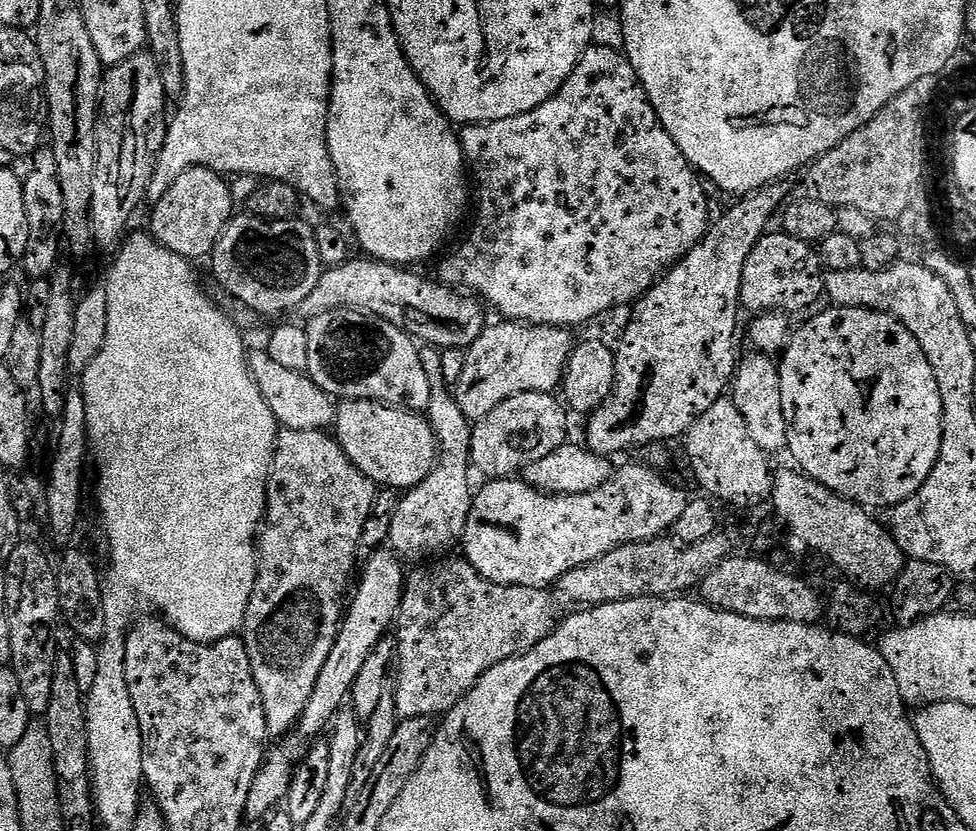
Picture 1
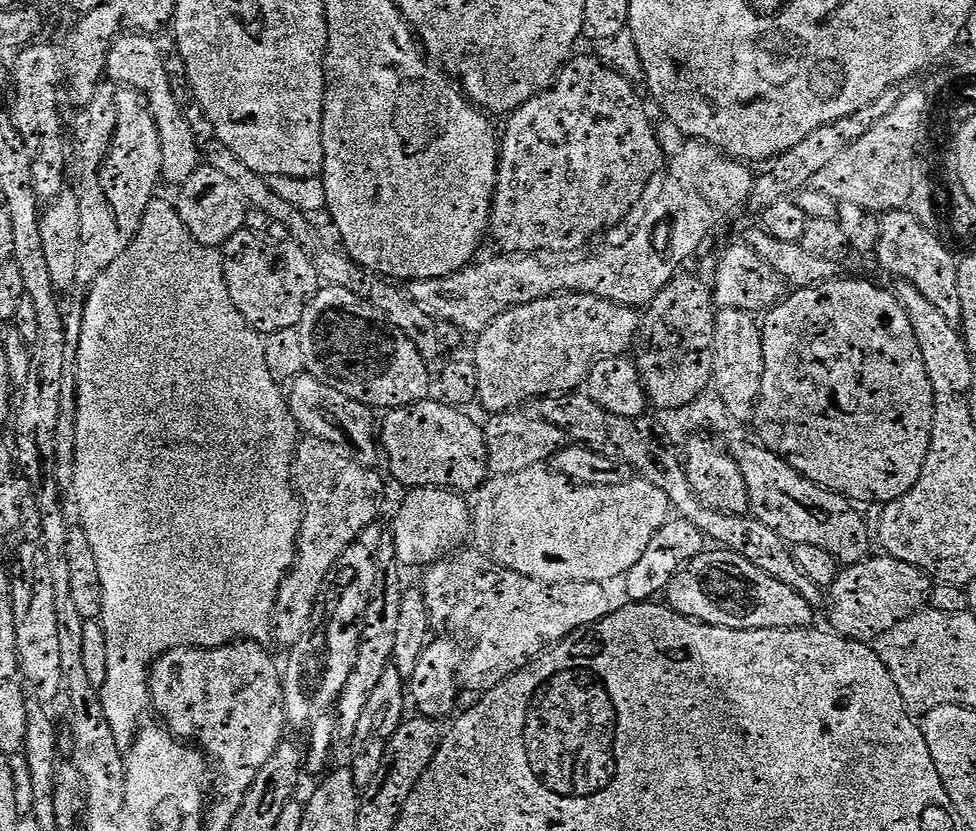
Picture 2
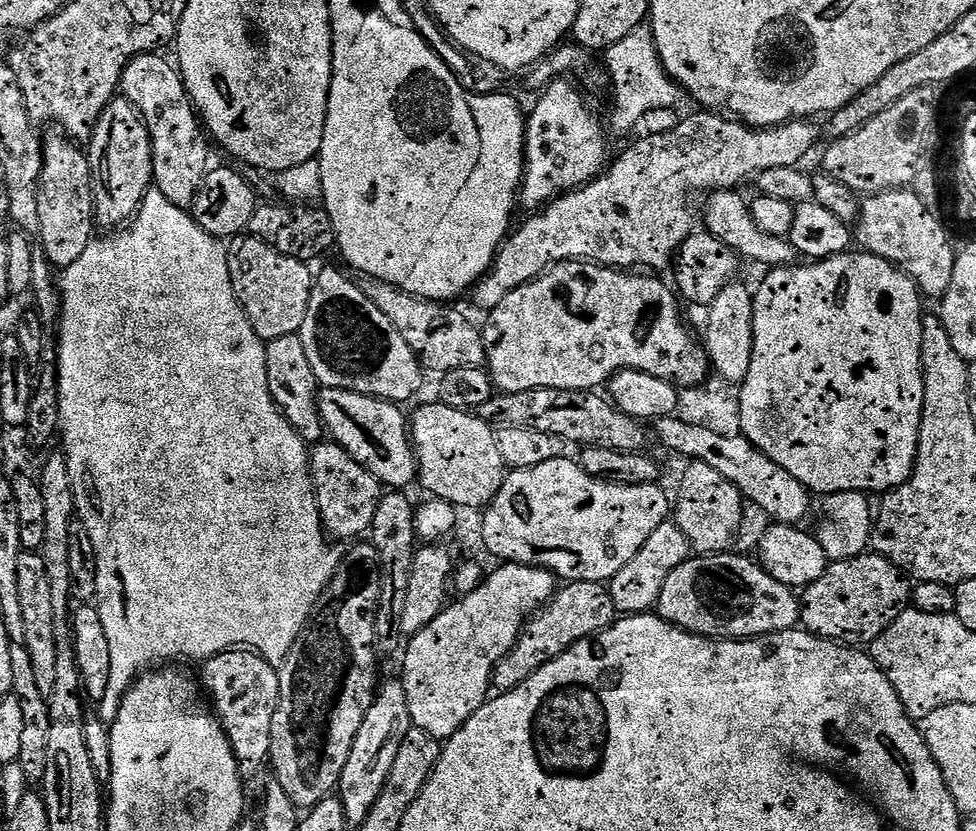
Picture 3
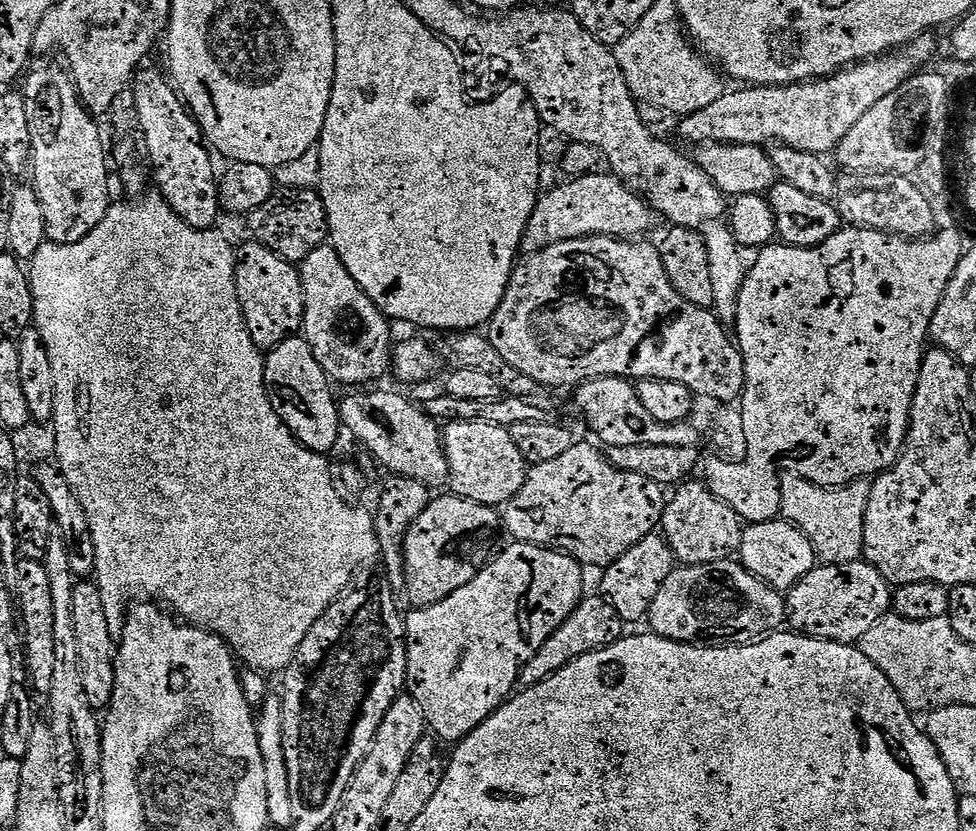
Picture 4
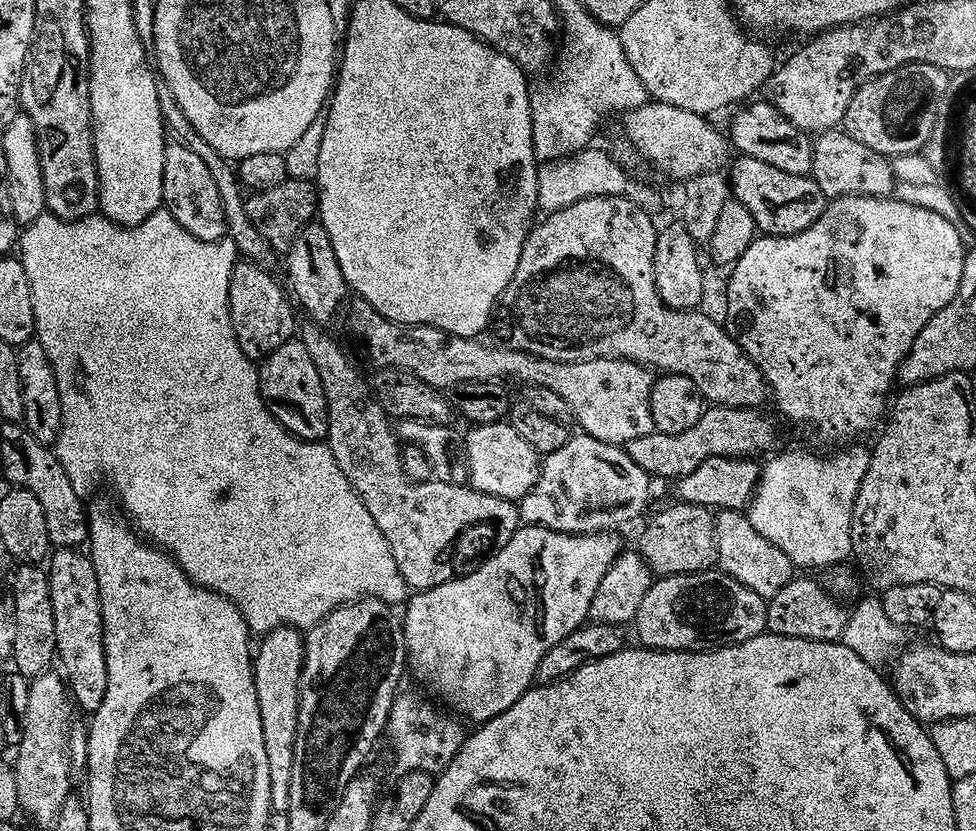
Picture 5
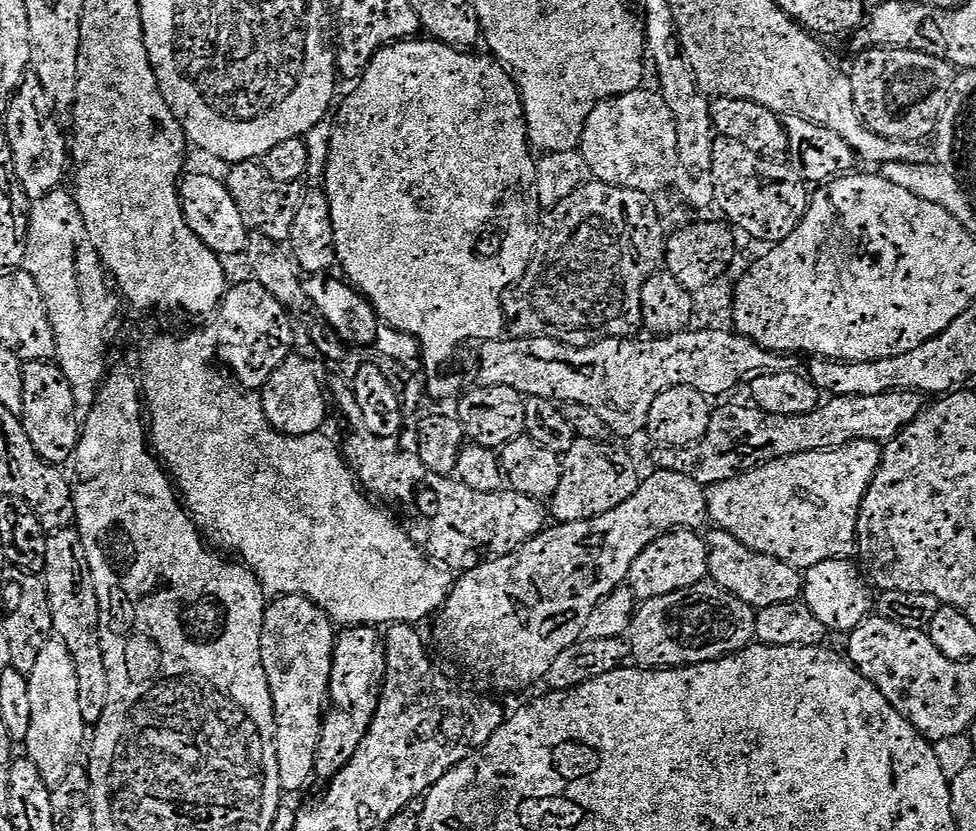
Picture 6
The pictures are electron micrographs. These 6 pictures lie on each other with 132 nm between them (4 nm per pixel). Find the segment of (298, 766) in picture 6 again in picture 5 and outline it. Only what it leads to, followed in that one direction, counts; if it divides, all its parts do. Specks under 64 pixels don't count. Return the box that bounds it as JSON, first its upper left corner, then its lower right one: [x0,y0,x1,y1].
[254,628,306,814]

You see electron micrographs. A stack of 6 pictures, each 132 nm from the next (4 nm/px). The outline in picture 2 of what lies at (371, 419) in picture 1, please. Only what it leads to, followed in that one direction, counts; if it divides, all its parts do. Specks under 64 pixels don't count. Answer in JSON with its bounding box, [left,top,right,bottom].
[378,398,490,494]

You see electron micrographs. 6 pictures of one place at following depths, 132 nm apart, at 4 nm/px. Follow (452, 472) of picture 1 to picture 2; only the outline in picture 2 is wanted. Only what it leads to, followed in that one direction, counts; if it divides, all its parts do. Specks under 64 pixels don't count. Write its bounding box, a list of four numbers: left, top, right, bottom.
[392,488,471,566]

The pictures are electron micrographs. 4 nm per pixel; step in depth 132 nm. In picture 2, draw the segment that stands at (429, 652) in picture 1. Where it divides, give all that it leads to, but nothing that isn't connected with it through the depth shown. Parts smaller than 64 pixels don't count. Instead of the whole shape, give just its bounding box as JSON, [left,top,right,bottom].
[422,550,614,694]

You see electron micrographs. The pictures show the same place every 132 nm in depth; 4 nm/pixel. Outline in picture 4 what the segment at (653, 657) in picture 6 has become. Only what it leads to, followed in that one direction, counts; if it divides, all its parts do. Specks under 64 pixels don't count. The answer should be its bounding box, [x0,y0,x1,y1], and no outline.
[646,558,786,646]

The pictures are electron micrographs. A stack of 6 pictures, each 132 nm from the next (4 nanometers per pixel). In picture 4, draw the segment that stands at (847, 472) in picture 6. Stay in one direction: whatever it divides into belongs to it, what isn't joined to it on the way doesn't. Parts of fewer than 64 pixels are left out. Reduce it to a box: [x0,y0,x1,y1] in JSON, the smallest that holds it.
[780,476,871,564]

